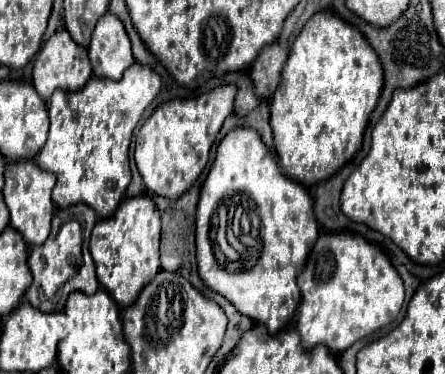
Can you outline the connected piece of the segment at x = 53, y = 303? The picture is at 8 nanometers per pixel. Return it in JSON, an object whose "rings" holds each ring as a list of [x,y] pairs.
{"rings":[[[72,208],[56,210],[52,218],[52,232],[48,240],[40,246],[34,246],[30,250],[28,258],[34,282],[30,284],[26,292],[26,300],[40,312],[60,312],[64,308],[62,292],[58,292],[70,278],[76,276],[80,264],[82,264],[82,224],[78,222]]]}

